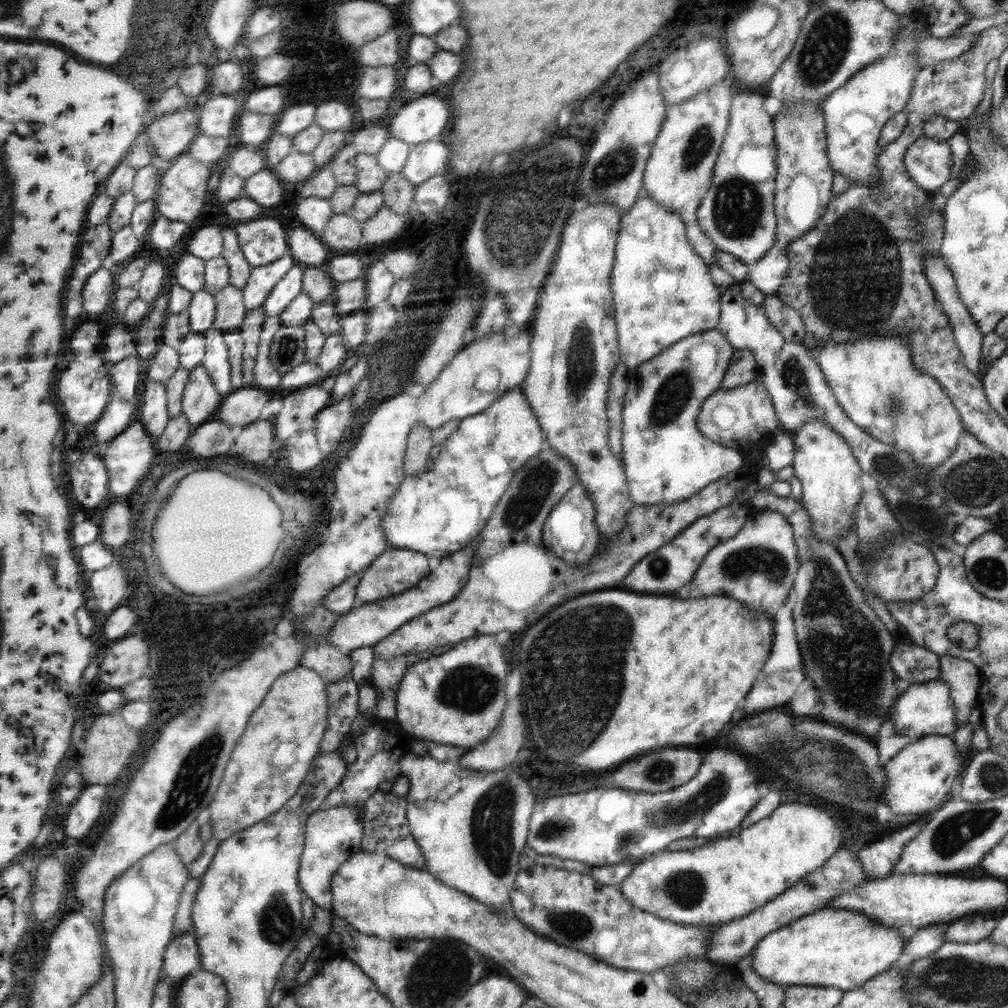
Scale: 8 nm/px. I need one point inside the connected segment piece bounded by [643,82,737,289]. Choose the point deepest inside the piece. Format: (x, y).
(679, 170)

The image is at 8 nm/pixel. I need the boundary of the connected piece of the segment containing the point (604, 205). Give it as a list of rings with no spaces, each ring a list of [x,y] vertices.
[[[590,202],[577,205],[570,214],[560,237],[560,244],[544,279],[538,296],[532,342],[530,342],[530,368],[519,384],[528,404],[536,415],[551,446],[576,469],[577,477],[593,500],[595,523],[601,540],[613,540],[625,527],[628,513],[635,502],[629,495],[628,483],[621,460],[612,454],[608,446],[609,424],[607,419],[607,396],[610,375],[620,363],[617,341],[615,308],[611,291],[611,272],[615,261],[615,240],[621,226],[622,214],[611,202]]]

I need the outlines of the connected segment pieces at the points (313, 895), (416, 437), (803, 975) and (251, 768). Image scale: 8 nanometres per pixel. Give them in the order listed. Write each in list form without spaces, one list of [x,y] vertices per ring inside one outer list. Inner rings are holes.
[[[340,804],[328,810],[318,810],[308,817],[304,831],[304,849],[300,857],[300,868],[298,871],[299,885],[304,897],[310,897],[315,906],[333,910],[331,890],[331,878],[336,869],[352,854],[361,850],[363,841],[363,816],[364,804]]]
[[[419,422],[412,427],[407,438],[407,450],[404,457],[404,474],[416,476],[427,470],[428,459],[434,448],[431,430]]]
[[[824,908],[768,933],[753,949],[754,970],[784,987],[826,986],[849,991],[883,973],[900,958],[908,935],[854,912]]]
[[[305,666],[283,672],[272,683],[259,708],[248,719],[248,726],[235,744],[223,779],[208,806],[213,837],[222,842],[232,833],[264,820],[278,812],[298,792],[328,728],[326,687],[326,681],[315,670]],[[280,742],[296,742],[296,762],[292,766],[279,767],[272,763]]]

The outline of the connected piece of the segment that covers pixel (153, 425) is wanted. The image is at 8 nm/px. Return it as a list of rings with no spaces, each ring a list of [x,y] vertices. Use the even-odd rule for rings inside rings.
[[[148,378],[142,394],[139,417],[141,423],[153,438],[159,437],[169,421],[167,390],[163,383]]]

